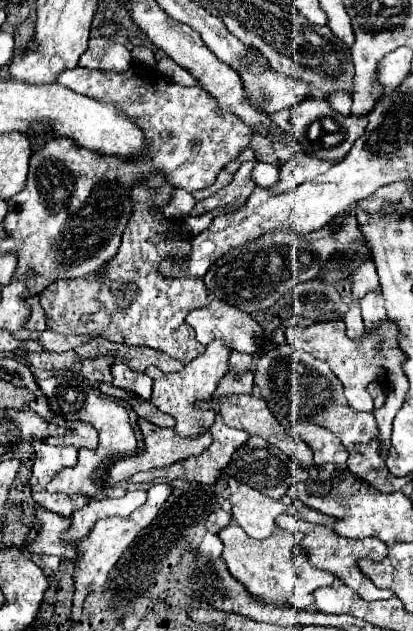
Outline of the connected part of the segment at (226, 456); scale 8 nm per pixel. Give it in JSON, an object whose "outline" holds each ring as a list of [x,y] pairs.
{"outline":[[[216,414],[216,420],[210,428],[214,442],[210,444],[210,448],[200,454],[200,456],[192,456],[186,460],[180,460],[164,470],[150,470],[150,478],[166,478],[166,480],[174,480],[174,478],[184,478],[190,482],[204,482],[204,484],[214,484],[220,476],[220,472],[228,466],[230,458],[234,456],[234,452],[244,444],[244,440],[248,440],[248,432],[244,430],[236,430],[236,428],[228,428],[222,420],[220,414]]]}

